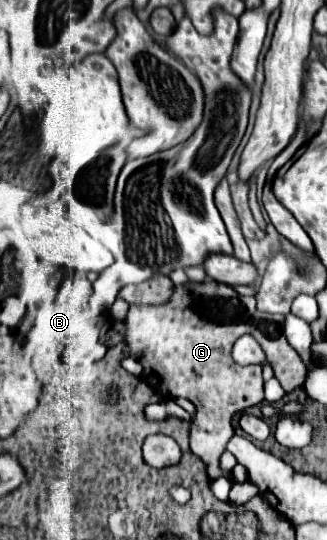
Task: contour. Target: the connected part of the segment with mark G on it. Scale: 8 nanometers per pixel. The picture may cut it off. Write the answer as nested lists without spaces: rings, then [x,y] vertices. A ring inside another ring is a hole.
[[[155,273],[149,281],[139,285],[123,287],[119,297],[125,297],[127,303],[155,305],[131,305],[125,317],[123,333],[107,331],[101,339],[107,347],[125,343],[133,357],[143,365],[141,379],[145,379],[147,385],[153,387],[161,397],[185,397],[195,405],[197,413],[191,425],[191,451],[207,463],[209,475],[215,479],[229,475],[227,471],[219,469],[219,455],[225,451],[225,443],[233,435],[231,417],[237,411],[245,411],[247,407],[265,399],[262,366],[233,363],[231,343],[245,333],[253,333],[271,363],[275,363],[275,371],[285,393],[303,387],[307,367],[297,351],[287,343],[283,325],[285,317],[261,313],[255,307],[255,297],[241,297],[233,287],[219,281],[187,281],[185,285],[175,285],[173,293],[171,287],[171,279],[163,273]]]

